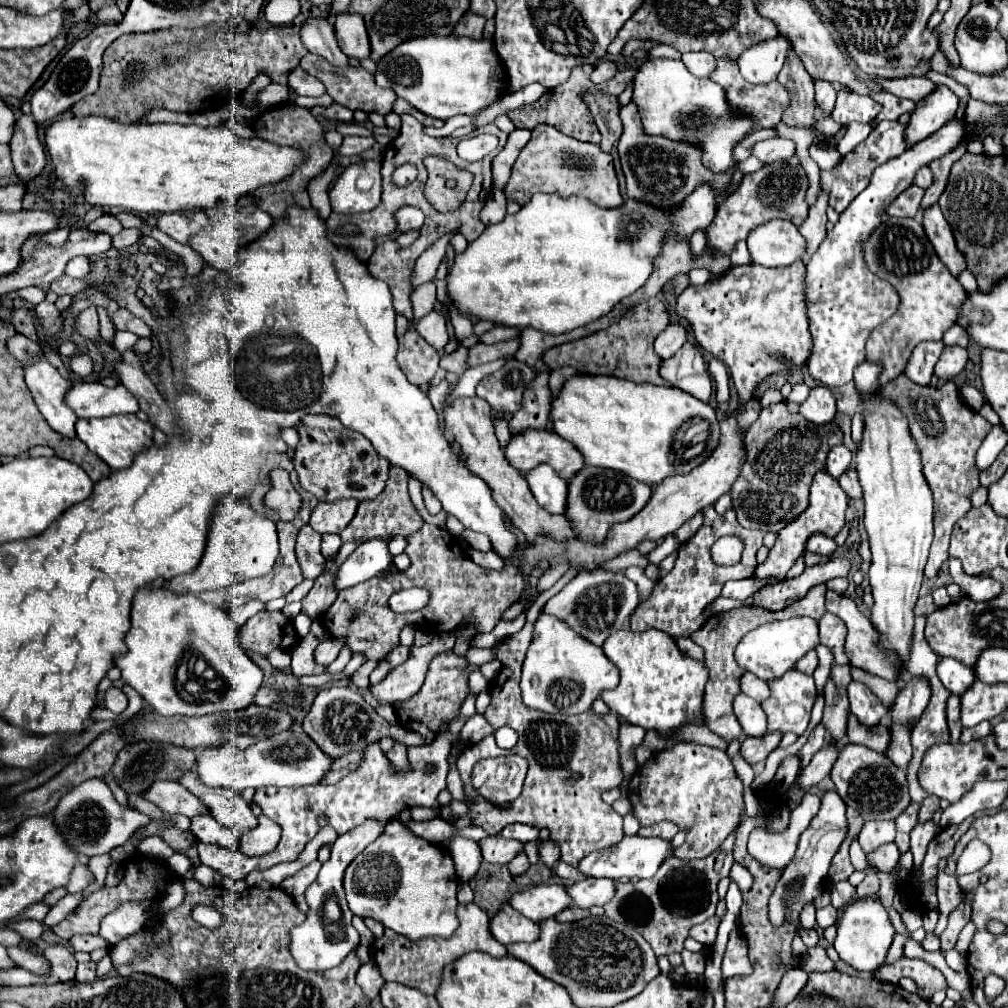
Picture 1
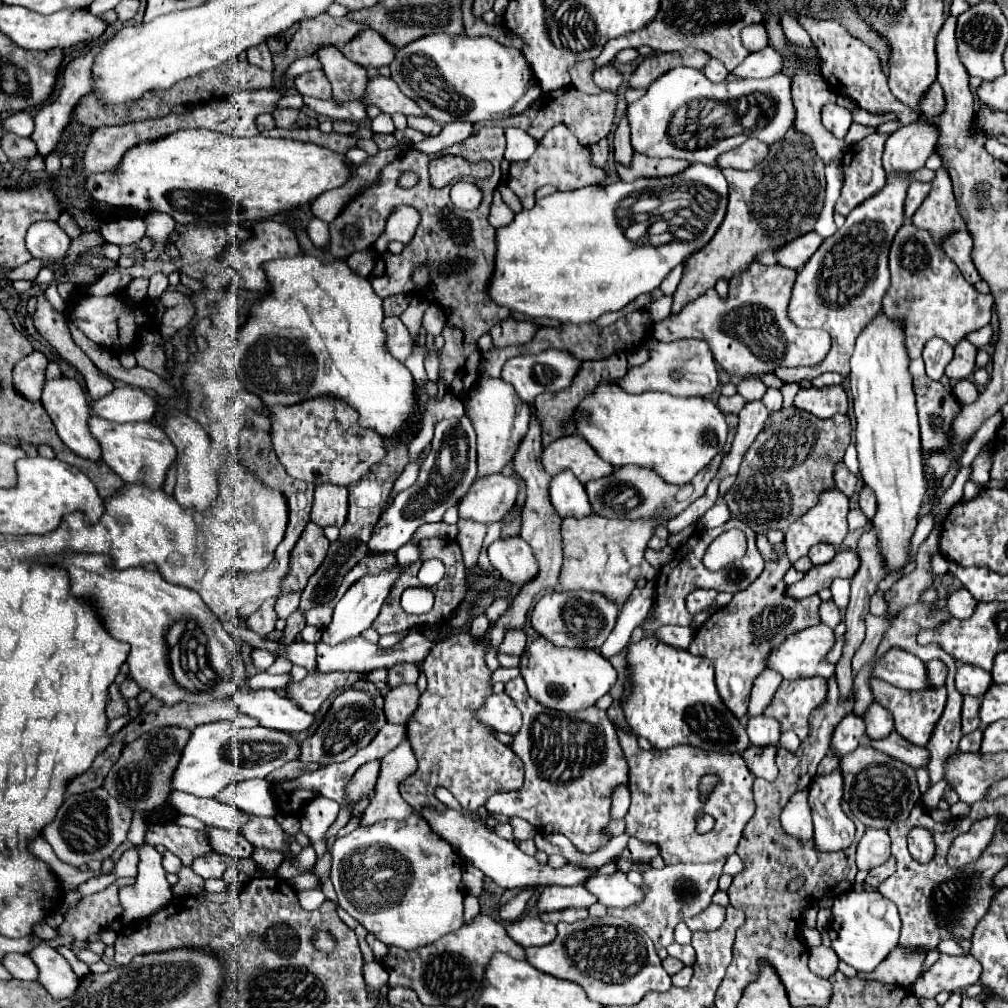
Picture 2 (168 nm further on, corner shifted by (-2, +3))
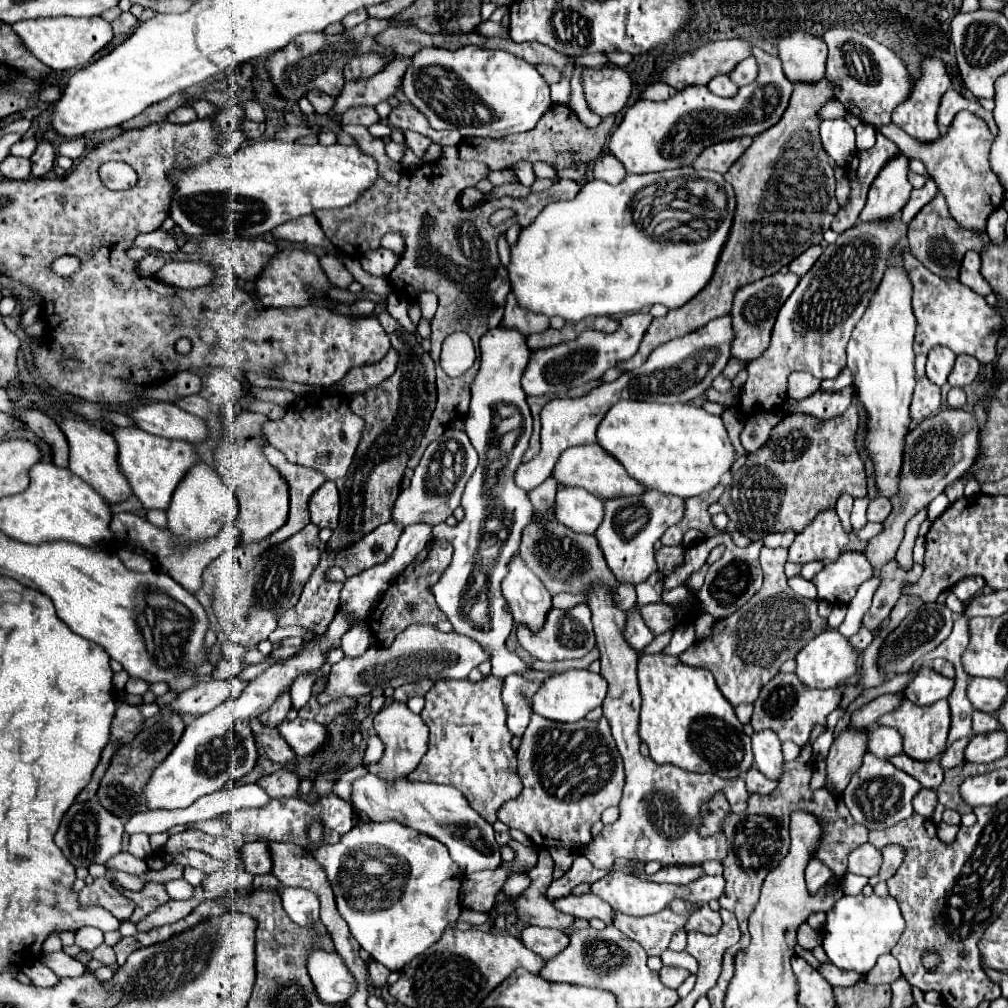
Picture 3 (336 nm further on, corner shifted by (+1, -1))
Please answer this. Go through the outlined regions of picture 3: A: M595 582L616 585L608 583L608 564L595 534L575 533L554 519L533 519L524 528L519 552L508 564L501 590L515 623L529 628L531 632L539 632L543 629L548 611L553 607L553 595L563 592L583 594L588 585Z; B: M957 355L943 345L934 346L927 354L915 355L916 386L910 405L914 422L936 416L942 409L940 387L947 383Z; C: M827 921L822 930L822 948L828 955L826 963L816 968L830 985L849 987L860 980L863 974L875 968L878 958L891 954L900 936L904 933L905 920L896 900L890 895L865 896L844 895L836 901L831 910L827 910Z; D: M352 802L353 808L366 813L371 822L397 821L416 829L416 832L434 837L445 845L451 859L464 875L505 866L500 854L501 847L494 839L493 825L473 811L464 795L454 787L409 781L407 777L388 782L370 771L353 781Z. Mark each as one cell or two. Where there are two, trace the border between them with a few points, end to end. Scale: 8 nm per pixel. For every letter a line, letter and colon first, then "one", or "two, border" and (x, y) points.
A: two, border (519, 551), (519, 555), (524, 563), (552, 595)
B: two, border (927, 354), (924, 364), (925, 375), (939, 387)
C: two, border (828, 960), (837, 967), (850, 969), (862, 974)
D: one

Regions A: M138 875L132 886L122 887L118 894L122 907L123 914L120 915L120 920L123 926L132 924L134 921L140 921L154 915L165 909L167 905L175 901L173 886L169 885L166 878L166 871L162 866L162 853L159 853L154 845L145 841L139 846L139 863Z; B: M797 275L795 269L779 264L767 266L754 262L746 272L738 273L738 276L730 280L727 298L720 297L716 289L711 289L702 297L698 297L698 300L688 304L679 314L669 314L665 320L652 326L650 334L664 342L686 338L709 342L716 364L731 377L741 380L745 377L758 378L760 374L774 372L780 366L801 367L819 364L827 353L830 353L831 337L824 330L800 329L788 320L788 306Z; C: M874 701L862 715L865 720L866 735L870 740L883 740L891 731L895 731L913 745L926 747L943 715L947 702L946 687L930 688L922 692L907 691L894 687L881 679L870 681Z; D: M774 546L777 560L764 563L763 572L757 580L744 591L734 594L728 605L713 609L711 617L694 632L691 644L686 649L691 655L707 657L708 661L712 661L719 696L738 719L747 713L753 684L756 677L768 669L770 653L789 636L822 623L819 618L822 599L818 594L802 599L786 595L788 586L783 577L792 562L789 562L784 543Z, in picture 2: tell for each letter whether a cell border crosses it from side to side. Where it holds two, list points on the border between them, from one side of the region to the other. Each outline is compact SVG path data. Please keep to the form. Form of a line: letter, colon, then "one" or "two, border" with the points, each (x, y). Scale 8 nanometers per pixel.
A: one
B: one
C: two, border (875, 702), (882, 705), (891, 714), (894, 730)
D: one

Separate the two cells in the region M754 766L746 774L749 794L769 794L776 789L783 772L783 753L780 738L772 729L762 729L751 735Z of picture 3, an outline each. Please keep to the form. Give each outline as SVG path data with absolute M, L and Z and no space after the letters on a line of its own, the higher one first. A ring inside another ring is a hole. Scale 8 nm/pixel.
M762 729L751 735L754 765L765 777L779 780L783 772L783 753L780 738L772 729Z
M754 765L746 774L745 784L746 788L748 788L749 794L769 794L776 789L778 780L765 777L764 774L758 771L758 768Z

